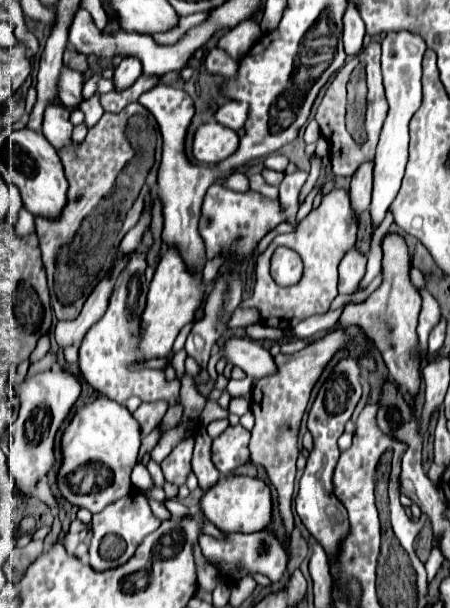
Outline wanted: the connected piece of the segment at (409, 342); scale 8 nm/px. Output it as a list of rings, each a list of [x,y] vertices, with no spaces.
[[[388,233],[382,239],[382,283],[380,287],[364,301],[364,303],[350,303],[344,307],[340,323],[346,325],[360,325],[362,331],[376,343],[376,347],[382,353],[382,359],[392,375],[392,379],[404,387],[414,399],[422,385],[422,357],[426,357],[426,351],[418,349],[418,313],[422,305],[420,291],[410,281],[410,251],[402,235]]]

